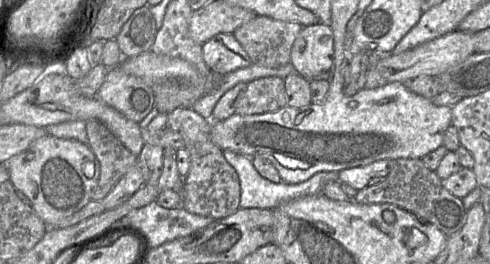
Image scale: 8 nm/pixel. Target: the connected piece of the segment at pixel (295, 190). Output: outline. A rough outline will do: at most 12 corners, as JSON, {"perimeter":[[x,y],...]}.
{"perimeter":[[223,150],[240,183],[241,209],[268,209],[322,194],[336,172],[299,184],[273,183],[252,159]]}

